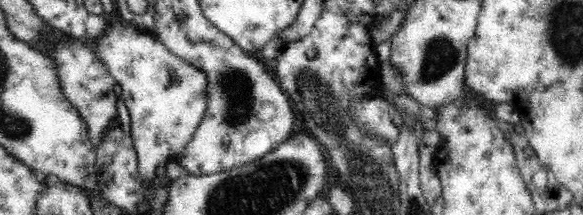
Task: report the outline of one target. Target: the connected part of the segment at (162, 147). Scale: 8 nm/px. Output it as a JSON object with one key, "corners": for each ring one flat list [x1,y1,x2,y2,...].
{"corners":[[113,18,107,32,95,42,95,50,101,63,122,87,122,99,130,115,130,136,138,157,140,178,145,185,156,181,157,167,176,159,191,141,197,127,203,121,207,109,207,74,175,55,152,33]]}

